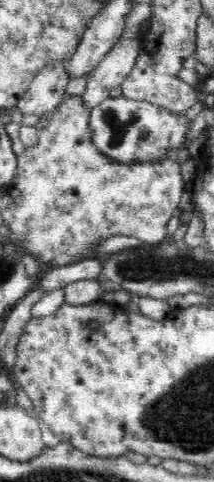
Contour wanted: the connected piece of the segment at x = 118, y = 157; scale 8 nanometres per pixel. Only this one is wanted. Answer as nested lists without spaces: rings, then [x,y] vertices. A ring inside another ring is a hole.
[[[123,95],[105,99],[89,111],[87,119],[91,143],[112,164],[141,165],[167,161],[167,149],[185,148],[186,133],[190,131],[185,113],[174,113],[151,102],[137,101]]]

